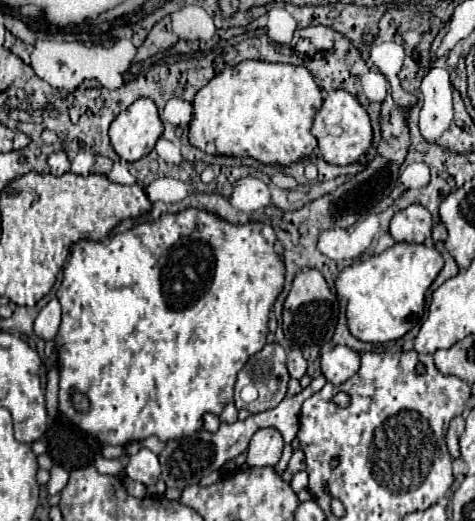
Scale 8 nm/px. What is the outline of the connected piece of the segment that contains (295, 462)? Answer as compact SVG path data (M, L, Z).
M294 450L292 458L290 458L290 464L288 464L288 470L292 474L296 474L296 472L302 472L304 468L306 468L306 464L304 464L304 452L302 450Z

